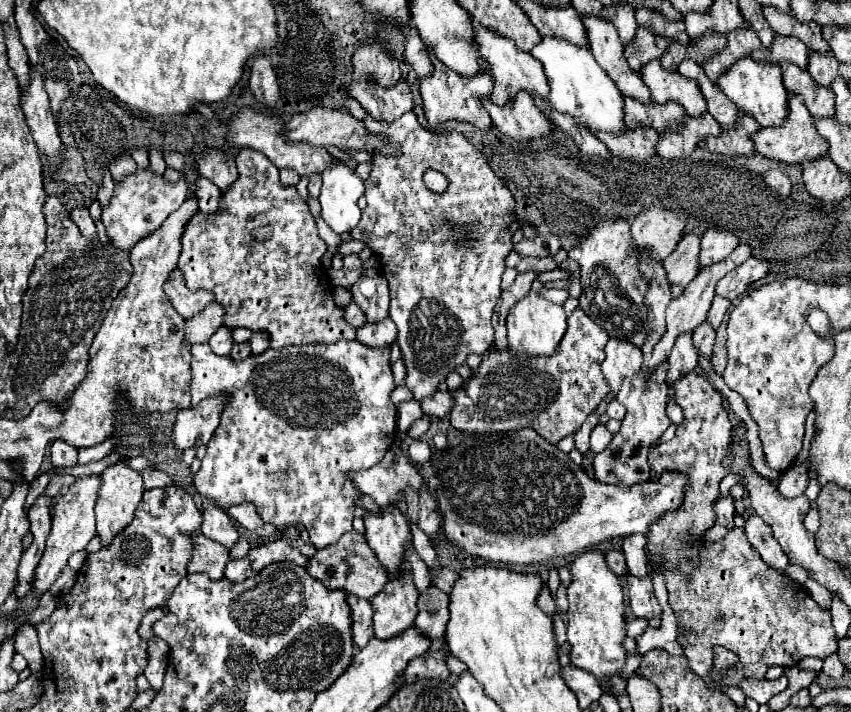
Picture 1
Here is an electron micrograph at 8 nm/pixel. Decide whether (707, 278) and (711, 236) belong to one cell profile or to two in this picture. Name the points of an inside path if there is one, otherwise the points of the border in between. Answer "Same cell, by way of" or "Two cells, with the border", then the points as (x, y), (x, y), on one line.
Two cells, with the border (699, 270), (709, 267), (714, 263), (722, 262), (740, 243)

